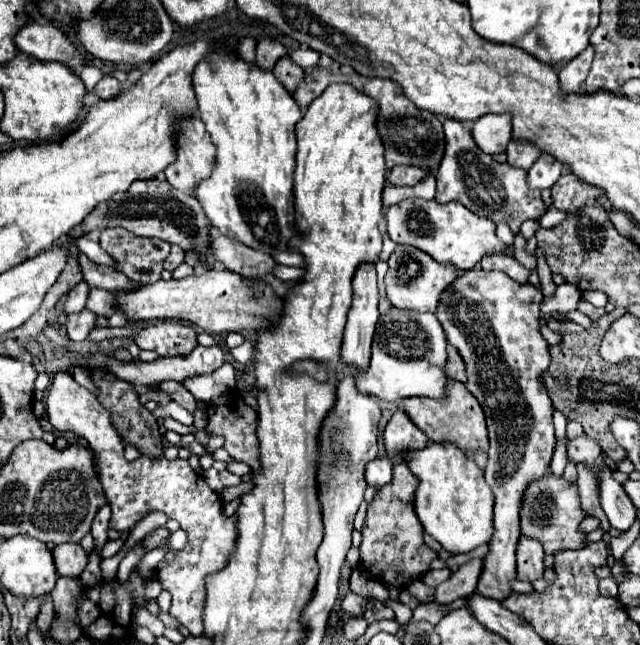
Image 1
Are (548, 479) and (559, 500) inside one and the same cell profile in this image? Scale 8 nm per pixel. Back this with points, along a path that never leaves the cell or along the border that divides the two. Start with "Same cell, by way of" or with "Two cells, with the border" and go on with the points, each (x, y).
Same cell, by way of (554, 490)

